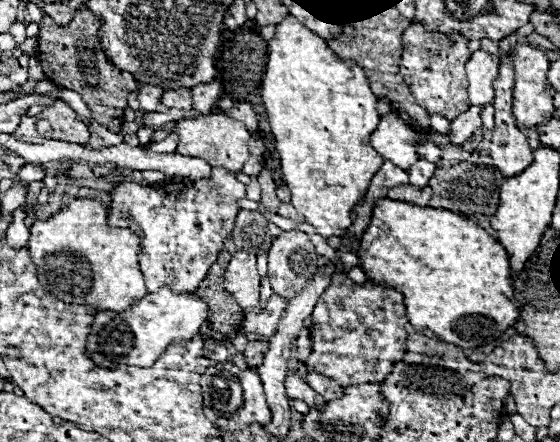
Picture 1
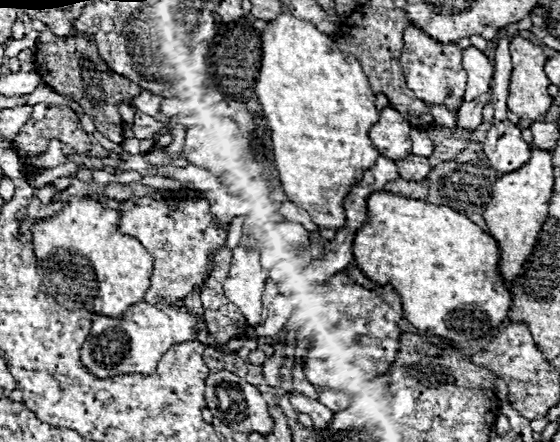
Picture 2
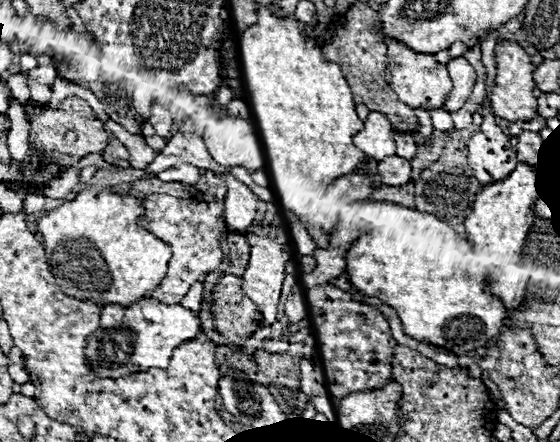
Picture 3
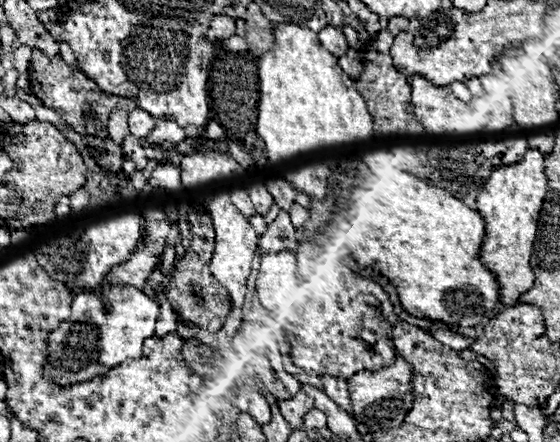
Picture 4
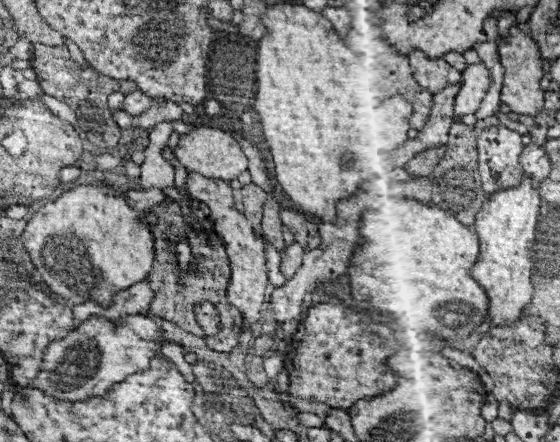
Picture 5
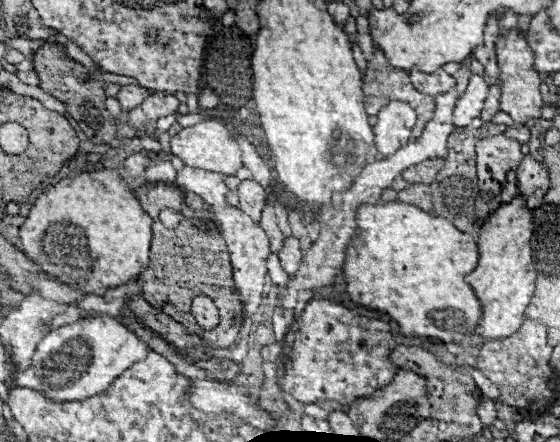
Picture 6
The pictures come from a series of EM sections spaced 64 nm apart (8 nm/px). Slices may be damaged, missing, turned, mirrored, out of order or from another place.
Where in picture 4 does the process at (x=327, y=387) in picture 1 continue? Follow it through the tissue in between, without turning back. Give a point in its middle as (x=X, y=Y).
(x=338, y=389)

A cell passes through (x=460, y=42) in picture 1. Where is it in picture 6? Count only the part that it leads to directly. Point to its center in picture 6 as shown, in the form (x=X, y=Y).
(x=437, y=83)

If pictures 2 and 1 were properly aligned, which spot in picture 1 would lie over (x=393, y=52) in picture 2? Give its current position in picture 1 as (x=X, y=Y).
(x=396, y=58)

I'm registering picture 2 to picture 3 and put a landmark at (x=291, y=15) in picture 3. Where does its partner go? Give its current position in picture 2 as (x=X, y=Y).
(x=311, y=8)

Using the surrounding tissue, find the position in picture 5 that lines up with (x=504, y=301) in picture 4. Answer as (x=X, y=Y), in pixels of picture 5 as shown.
(x=502, y=314)

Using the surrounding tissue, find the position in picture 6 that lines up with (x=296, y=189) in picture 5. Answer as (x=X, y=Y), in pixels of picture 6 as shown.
(x=295, y=182)

